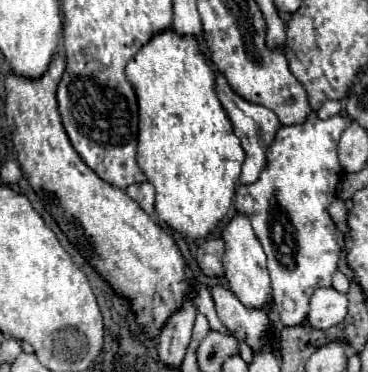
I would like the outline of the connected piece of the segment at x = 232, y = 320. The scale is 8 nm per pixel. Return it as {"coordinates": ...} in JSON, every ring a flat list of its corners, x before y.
{"coordinates":[[215,284,211,288,217,314,221,322,233,332,233,336,245,340,253,350,259,350,267,336,271,336,271,322,263,308,245,306,231,288]]}

